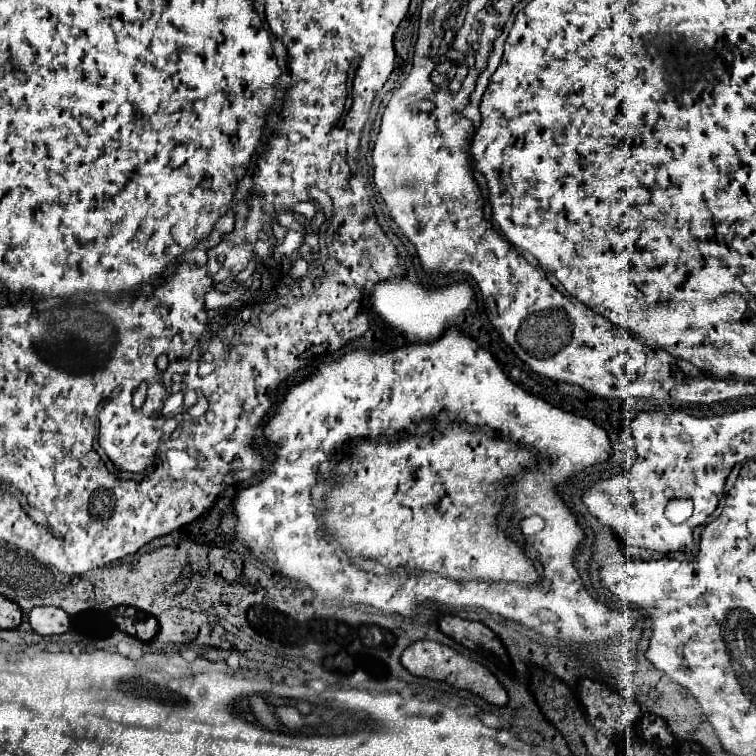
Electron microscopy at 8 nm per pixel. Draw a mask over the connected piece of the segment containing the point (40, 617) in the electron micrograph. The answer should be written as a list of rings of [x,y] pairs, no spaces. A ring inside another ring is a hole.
[[[41,606],[33,608],[29,614],[29,624],[37,634],[63,634],[69,630],[69,616],[55,606]]]

